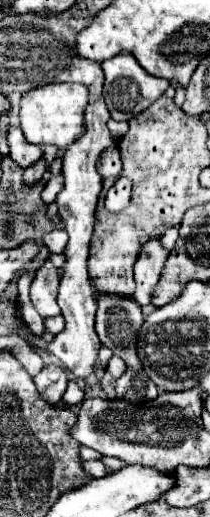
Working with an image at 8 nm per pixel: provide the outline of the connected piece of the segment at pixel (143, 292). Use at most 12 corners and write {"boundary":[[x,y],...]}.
{"boundary":[[161,238],[141,244],[135,262],[135,302],[151,302],[169,250]]}

